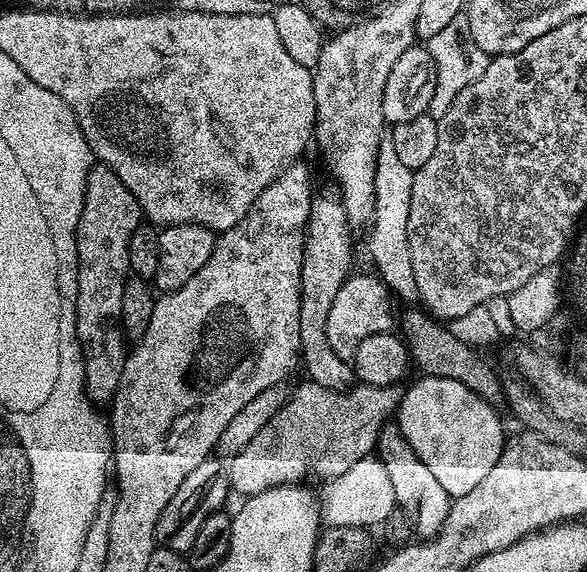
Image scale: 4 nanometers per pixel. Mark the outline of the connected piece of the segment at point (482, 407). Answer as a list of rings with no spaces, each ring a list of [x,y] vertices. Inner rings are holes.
[[[421,375],[404,388],[398,409],[400,433],[410,442],[414,454],[426,462],[442,490],[450,497],[470,494],[502,454],[506,443],[504,424],[497,409],[474,390],[441,376]]]

